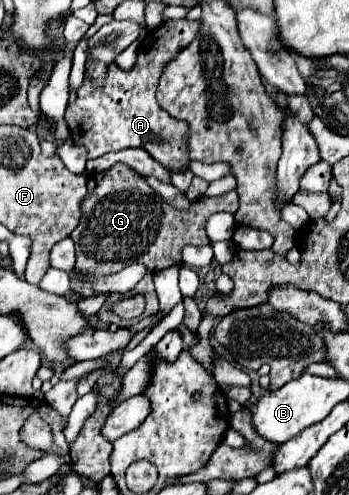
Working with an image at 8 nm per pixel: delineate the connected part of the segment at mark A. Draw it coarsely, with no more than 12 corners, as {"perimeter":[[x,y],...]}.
{"perimeter":[[165,21],[133,69],[111,63],[67,105],[89,159],[141,147],[185,169],[185,125],[155,93],[199,21]]}

